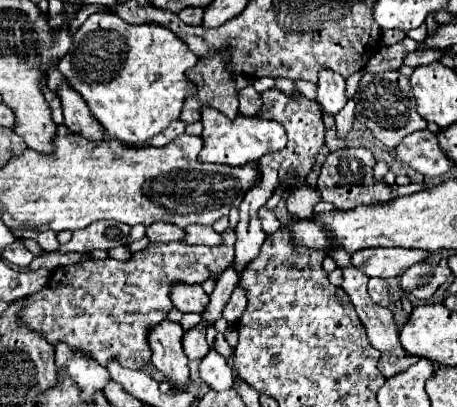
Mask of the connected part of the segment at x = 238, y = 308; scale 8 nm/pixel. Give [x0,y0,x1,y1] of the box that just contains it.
[224,286,246,324]

